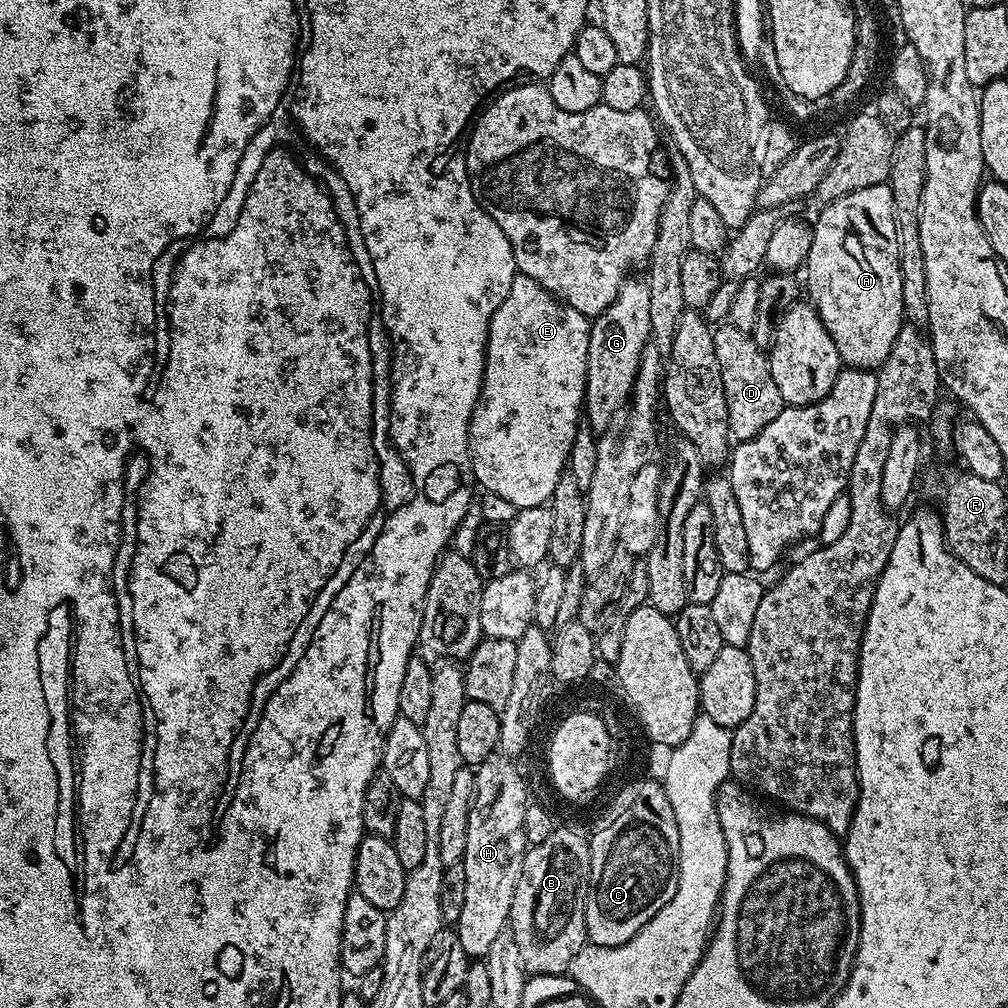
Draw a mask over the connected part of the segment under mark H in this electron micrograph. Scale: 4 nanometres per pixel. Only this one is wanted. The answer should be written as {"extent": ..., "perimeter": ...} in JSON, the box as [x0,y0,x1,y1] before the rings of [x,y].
{"extent":[454,754,530,958],"perimeter":[[[493,754],[475,769],[475,792],[469,806],[466,850],[462,859],[466,874],[466,900],[461,917],[454,924],[458,942],[470,958],[487,957],[498,934],[506,931],[514,890],[529,845],[522,830],[522,818],[530,803],[528,788],[515,763],[503,754]]]}

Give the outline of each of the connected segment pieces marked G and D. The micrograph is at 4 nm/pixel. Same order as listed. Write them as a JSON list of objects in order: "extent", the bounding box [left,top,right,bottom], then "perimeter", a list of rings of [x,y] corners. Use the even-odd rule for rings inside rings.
[{"extent":[583,279,650,433],"perimeter":[[[625,279],[614,302],[590,324],[588,369],[584,391],[583,415],[587,427],[604,433],[632,399],[632,387],[642,358],[642,350],[650,343],[650,290],[643,279]]]},{"extent":[712,322,786,442],"perimeter":[[[727,322],[721,324],[721,328],[717,327],[712,334],[714,338],[714,358],[718,358],[718,370],[722,374],[722,386],[726,394],[728,435],[733,441],[739,442],[754,438],[759,432],[766,430],[766,426],[770,426],[770,422],[774,422],[774,418],[778,418],[778,414],[786,405],[782,394],[778,394],[778,386],[774,383],[774,374],[770,374],[765,349],[759,348],[751,335],[738,330],[738,326]]]}]

